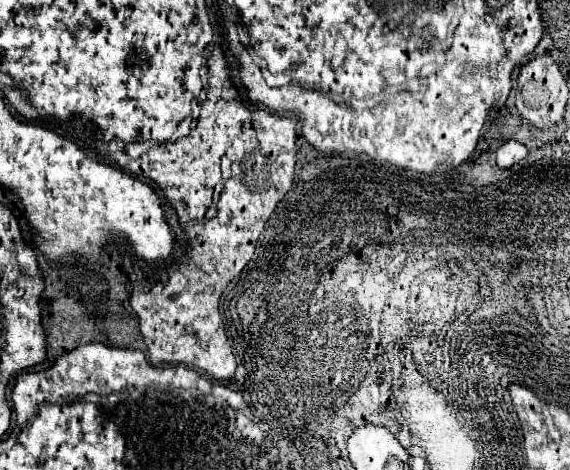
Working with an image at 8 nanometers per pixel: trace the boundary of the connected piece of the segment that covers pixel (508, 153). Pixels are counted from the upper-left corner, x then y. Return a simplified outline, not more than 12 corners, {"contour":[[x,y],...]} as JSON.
{"contour":[[507,141],[497,149],[497,165],[511,169],[527,155],[519,141]]}

